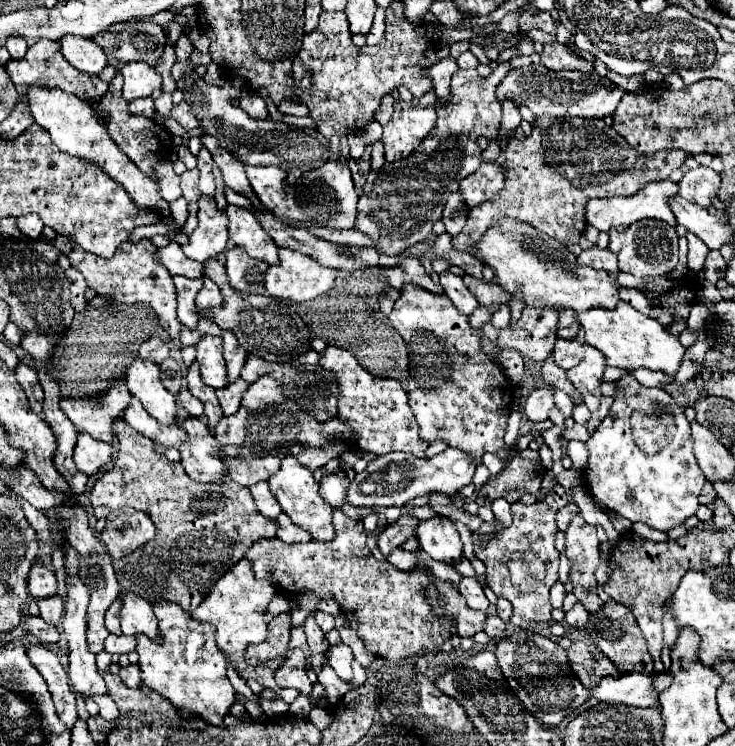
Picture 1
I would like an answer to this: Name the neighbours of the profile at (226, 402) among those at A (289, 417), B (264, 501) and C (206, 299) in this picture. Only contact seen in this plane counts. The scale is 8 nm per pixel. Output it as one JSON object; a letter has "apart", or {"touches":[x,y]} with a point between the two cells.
{"A":{"touches":[240,403]},"B":"apart","C":"apart"}

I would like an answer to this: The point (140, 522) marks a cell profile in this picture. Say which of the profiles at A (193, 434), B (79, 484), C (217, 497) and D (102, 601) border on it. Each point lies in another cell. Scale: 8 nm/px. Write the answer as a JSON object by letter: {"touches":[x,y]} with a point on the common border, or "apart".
{"A":"apart","B":"apart","C":{"touches":[152,522]},"D":{"touches":[105,546]}}

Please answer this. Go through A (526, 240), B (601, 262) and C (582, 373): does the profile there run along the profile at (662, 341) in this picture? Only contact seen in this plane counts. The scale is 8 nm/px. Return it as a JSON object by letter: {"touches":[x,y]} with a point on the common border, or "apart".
{"A":{"touches":[601,307]},"B":"apart","C":{"touches":[598,350]}}

